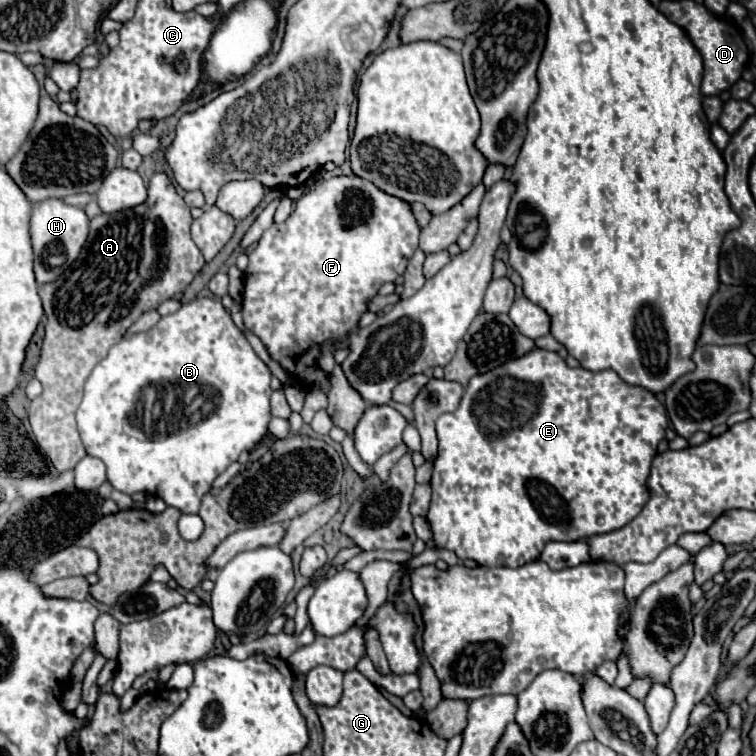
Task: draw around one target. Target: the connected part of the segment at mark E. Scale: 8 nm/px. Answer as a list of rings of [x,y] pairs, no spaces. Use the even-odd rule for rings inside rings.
[[[533,348],[523,358],[513,358],[511,362],[505,362],[503,366],[489,370],[487,374],[477,374],[467,384],[459,408],[451,414],[443,414],[437,420],[439,454],[433,466],[433,478],[431,478],[433,498],[431,498],[431,506],[427,514],[427,522],[431,526],[437,548],[453,550],[461,560],[475,560],[481,566],[519,568],[539,558],[547,540],[571,542],[571,540],[591,538],[595,534],[605,534],[605,532],[623,528],[629,520],[633,520],[641,512],[641,508],[649,500],[645,480],[649,476],[649,468],[657,452],[657,444],[665,438],[665,428],[667,428],[665,408],[655,398],[655,394],[651,394],[647,388],[627,384],[613,370],[591,372],[581,366],[569,368],[567,362],[557,352],[551,352],[551,350]],[[599,516],[603,516],[603,524],[597,522]]]

